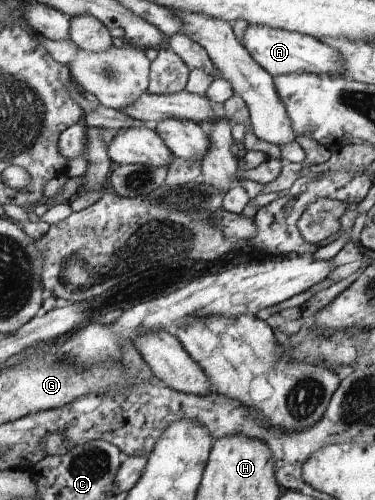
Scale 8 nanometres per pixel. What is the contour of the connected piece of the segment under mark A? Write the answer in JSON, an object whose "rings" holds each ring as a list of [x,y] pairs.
{"rings":[[[248,25],[241,39],[247,51],[274,78],[290,73],[314,73],[317,75],[345,76],[344,54],[321,40],[300,33],[271,29],[267,26]]]}

